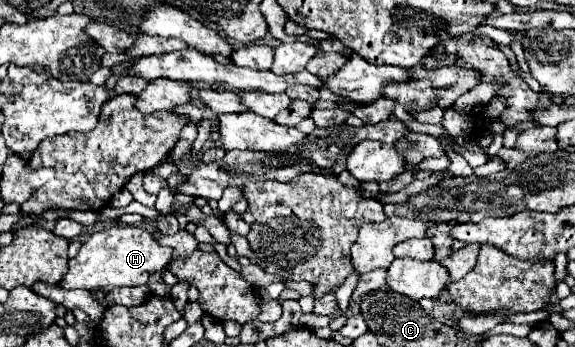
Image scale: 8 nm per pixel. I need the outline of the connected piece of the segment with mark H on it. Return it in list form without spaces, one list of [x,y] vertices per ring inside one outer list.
[[[109,226],[93,232],[81,246],[79,254],[69,260],[69,270],[57,286],[63,290],[83,288],[115,288],[115,286],[143,286],[149,276],[171,262],[171,250],[161,246],[147,230],[137,226]]]

